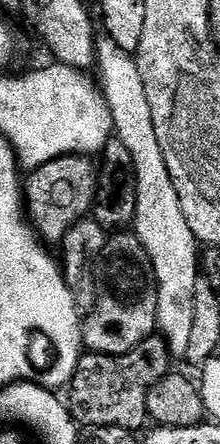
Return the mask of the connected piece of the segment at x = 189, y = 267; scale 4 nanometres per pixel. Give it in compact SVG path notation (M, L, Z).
M111 38L101 39L98 44L98 69L100 68L99 81L102 83L102 89L104 96L108 100L109 107L112 110L113 120L115 122L115 129L118 131L118 138L122 141L129 152L132 154L132 159L136 161L136 218L134 221L134 231L136 236L144 244L144 249L150 254L152 259L152 265L156 271L156 280L160 285L158 286L158 328L162 333L163 339L168 342L169 353L173 357L182 356L182 358L188 356L188 347L192 341L192 335L194 334L194 316L196 314L196 291L198 286L202 282L202 248L198 243L194 230L190 226L190 222L186 218L186 214L182 210L182 202L178 198L178 190L174 186L174 178L170 178L170 170L166 166L166 158L164 157L164 151L158 140L158 130L156 129L156 123L154 122L154 114L152 113L150 106L150 98L148 97L148 90L144 85L144 78L141 72L140 65L137 57L133 53L128 52L125 48L119 48L115 41Z

